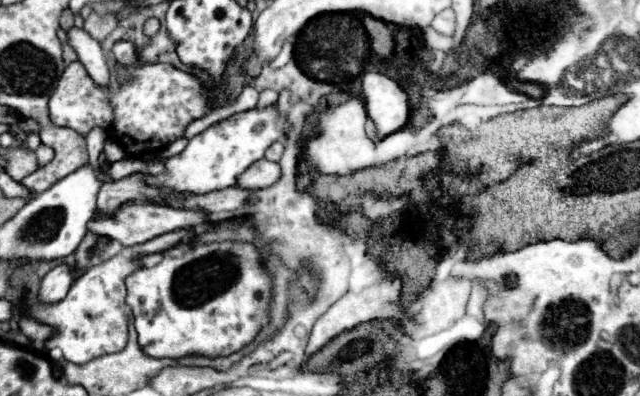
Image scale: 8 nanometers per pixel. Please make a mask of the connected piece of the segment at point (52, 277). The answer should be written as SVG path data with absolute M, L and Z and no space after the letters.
M61 264L61 266L55 266L49 274L45 274L41 278L37 300L43 304L55 304L55 302L63 300L67 290L71 288L71 282L73 282L71 272L73 270L69 266Z

